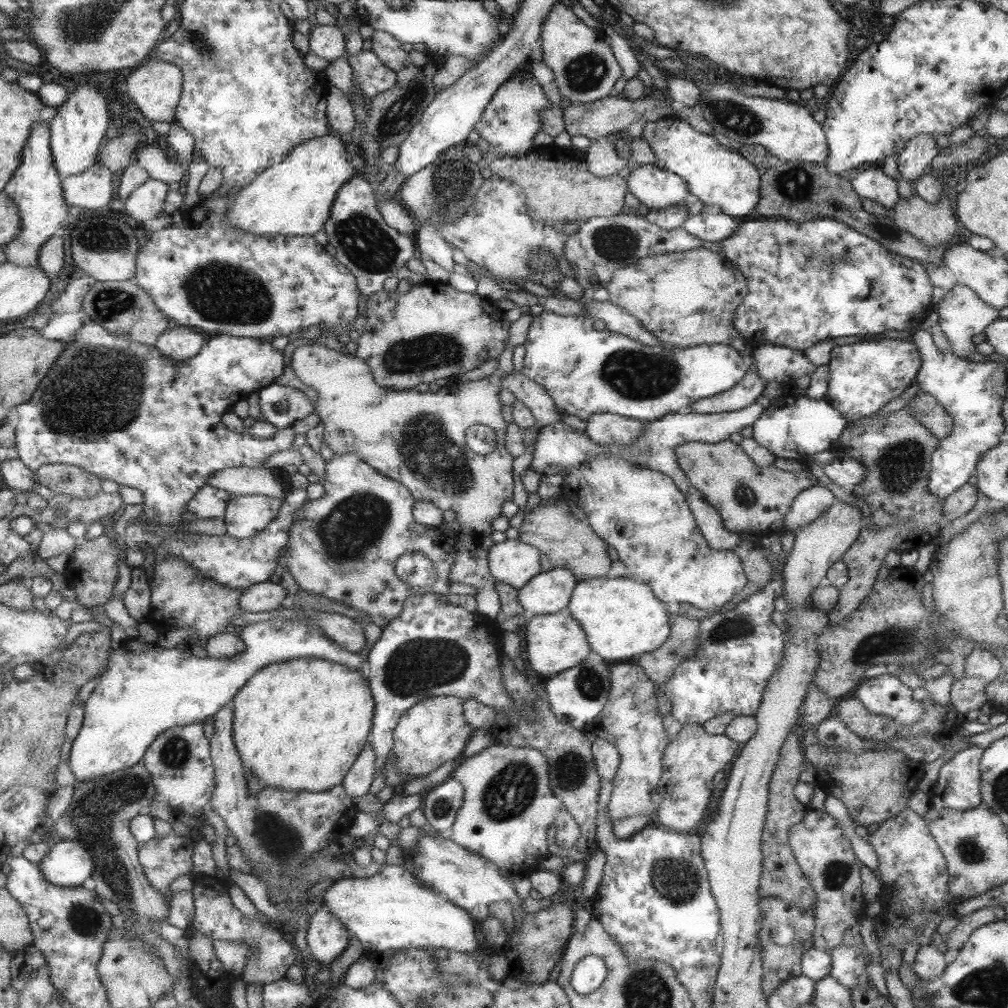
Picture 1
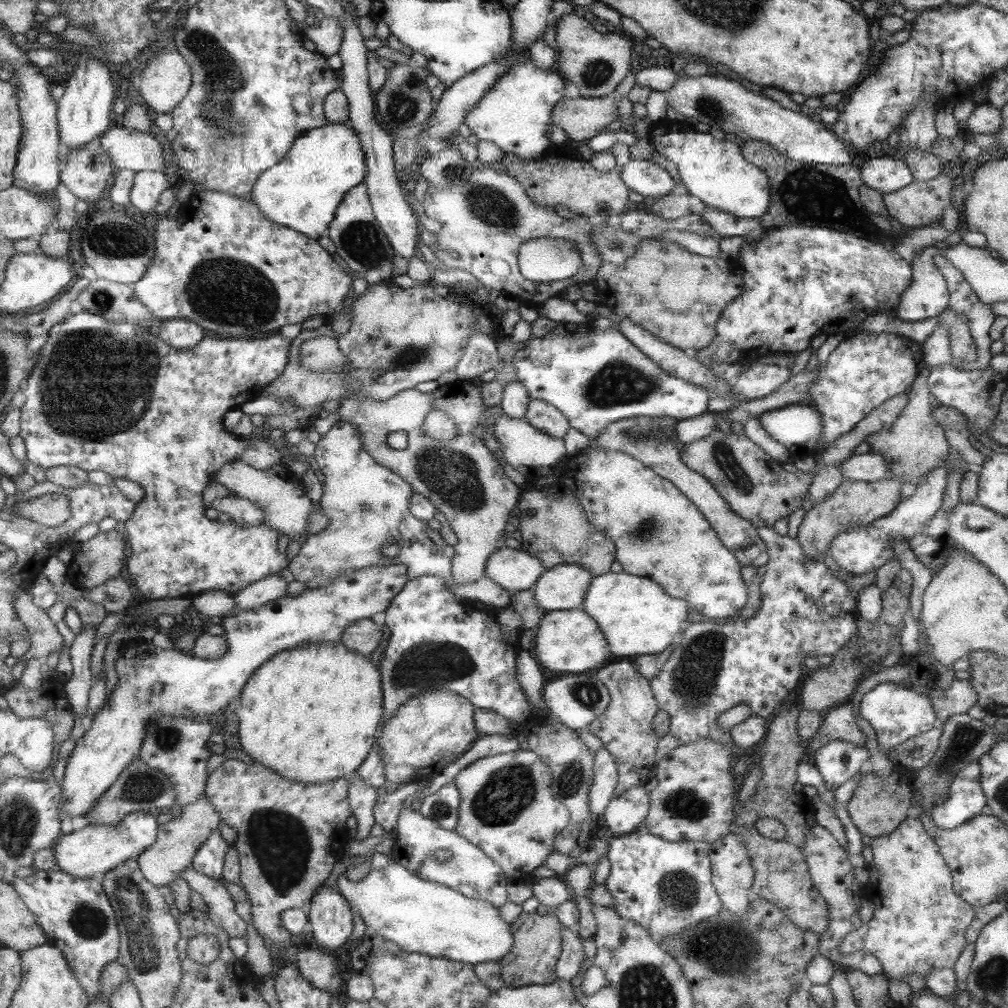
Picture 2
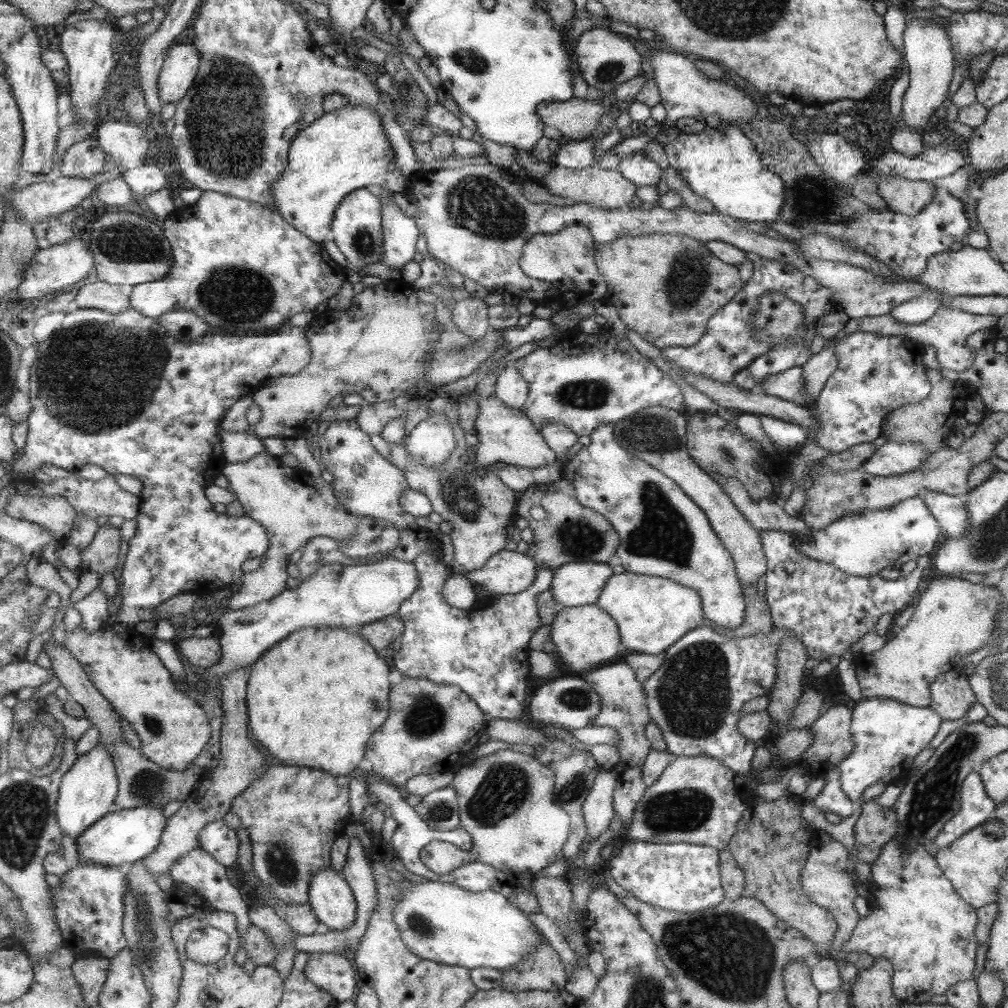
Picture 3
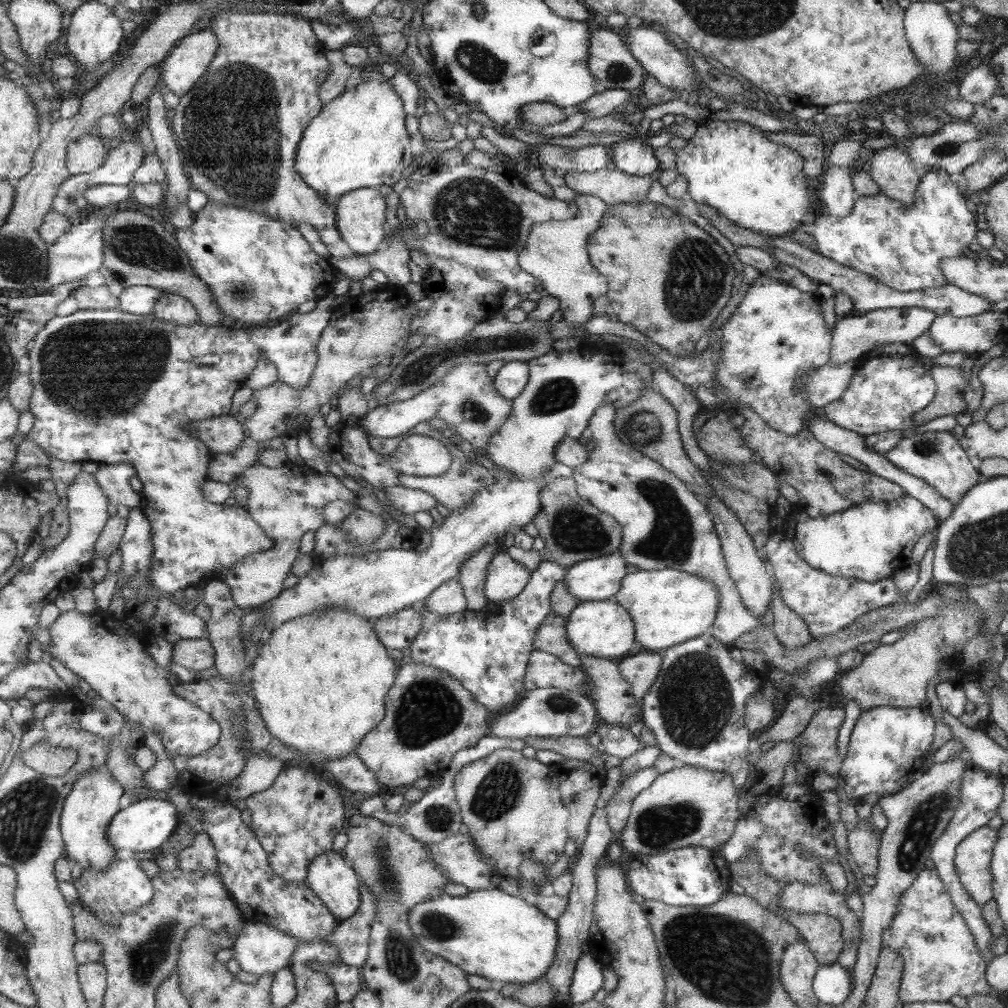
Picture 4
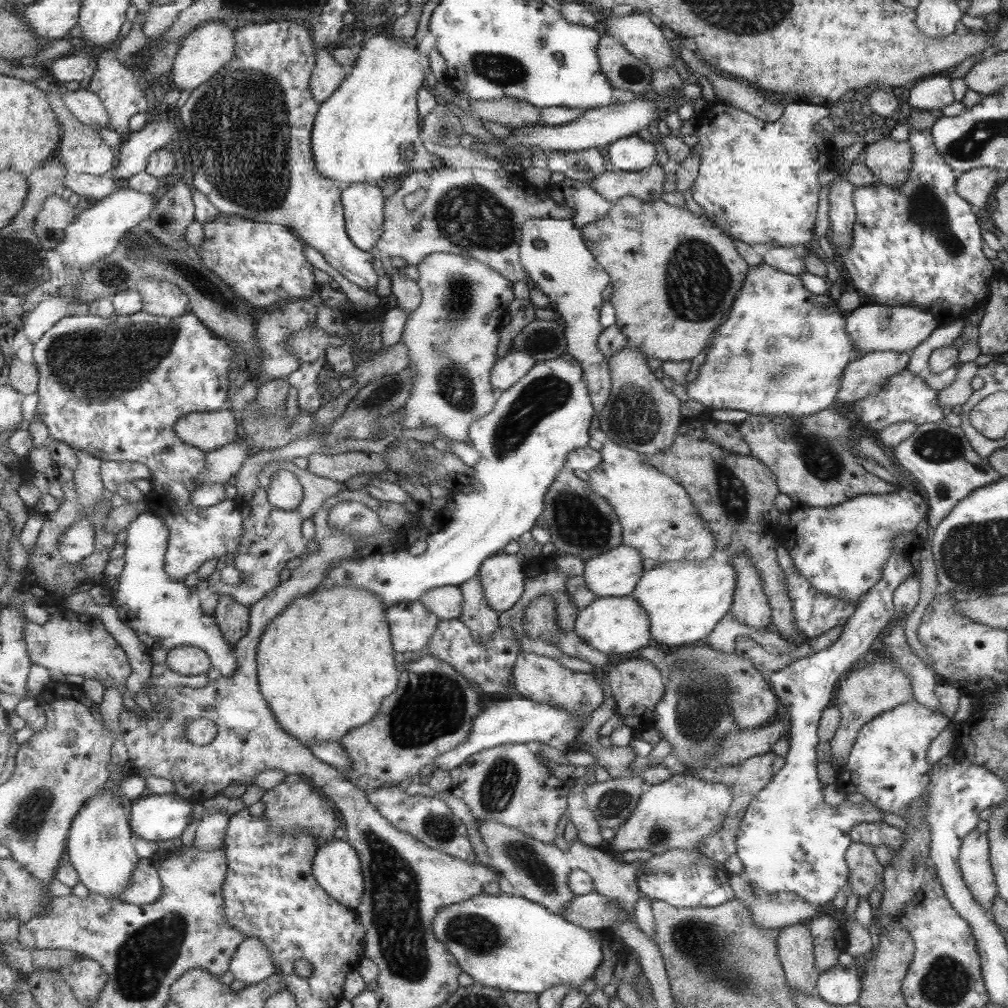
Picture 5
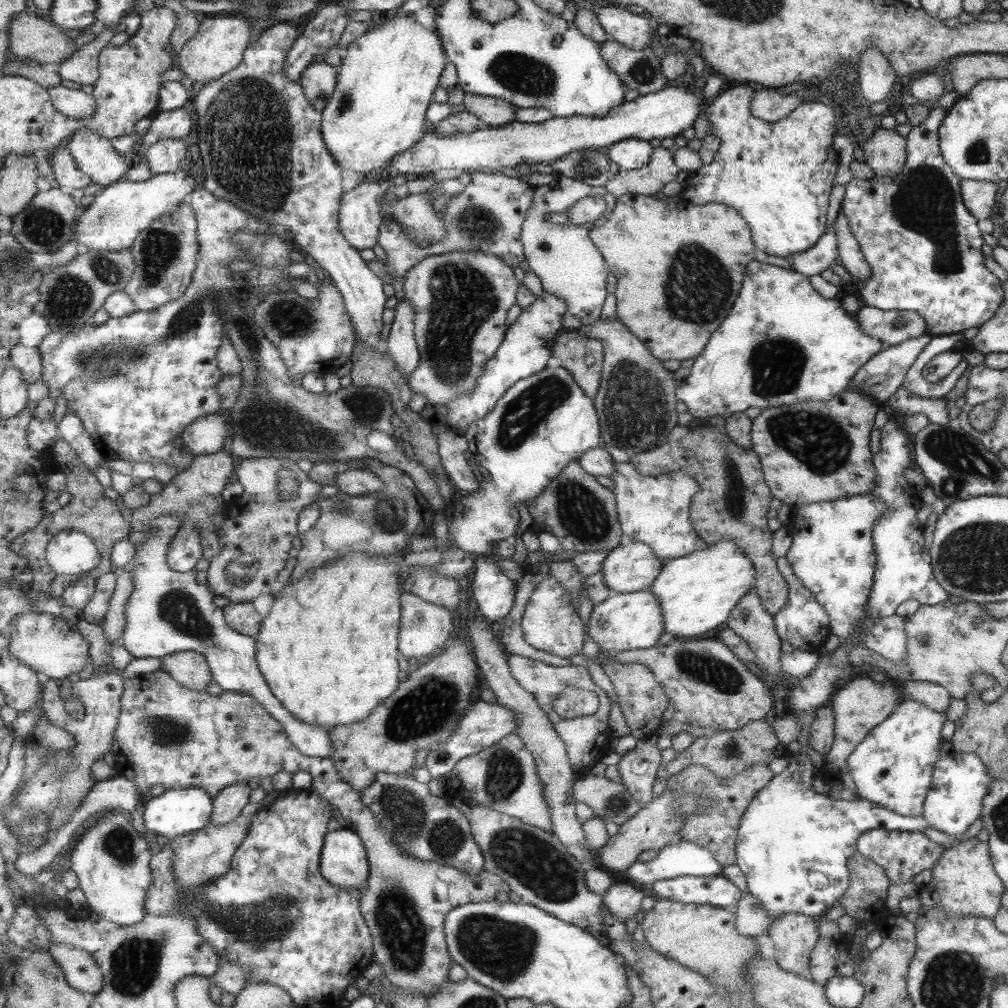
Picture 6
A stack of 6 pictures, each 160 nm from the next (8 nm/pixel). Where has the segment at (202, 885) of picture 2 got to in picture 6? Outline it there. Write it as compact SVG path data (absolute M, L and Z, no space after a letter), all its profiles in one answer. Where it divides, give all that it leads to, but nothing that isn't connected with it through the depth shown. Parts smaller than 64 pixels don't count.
M247 782L238 783L223 789L217 798L214 798L215 810L211 825L227 825L241 815L249 804L251 788Z

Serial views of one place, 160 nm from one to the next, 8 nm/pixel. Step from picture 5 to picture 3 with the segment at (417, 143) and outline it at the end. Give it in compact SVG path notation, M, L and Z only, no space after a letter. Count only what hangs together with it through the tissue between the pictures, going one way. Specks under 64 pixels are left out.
M353 105L325 113L322 118L308 126L299 137L292 142L290 165L286 172L274 182L274 208L282 213L293 226L306 234L315 242L322 243L332 233L334 213L345 197L354 190L371 188L407 194L413 183L410 177L403 174L398 167L397 154L387 139L386 127L382 125L381 115L373 106Z

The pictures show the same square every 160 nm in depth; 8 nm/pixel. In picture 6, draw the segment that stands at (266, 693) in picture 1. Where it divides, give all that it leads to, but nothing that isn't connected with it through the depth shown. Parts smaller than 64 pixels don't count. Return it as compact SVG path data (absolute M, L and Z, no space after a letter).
M401 553L340 557L332 560L327 566L310 570L299 582L285 586L277 595L274 595L272 608L263 619L262 629L257 635L258 663L275 696L295 718L328 730L339 725L365 721L379 705L382 705L400 687L402 681L399 678L399 674L401 674L401 668L399 668L399 656L401 655L399 633L402 628L403 616L401 596L404 592L403 584L400 582L400 570L408 566L409 564L403 563Z

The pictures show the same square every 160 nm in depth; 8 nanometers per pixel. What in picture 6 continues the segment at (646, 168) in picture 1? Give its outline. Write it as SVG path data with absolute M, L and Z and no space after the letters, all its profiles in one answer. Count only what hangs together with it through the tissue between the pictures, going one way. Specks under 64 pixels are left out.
M629 138L609 145L605 151L614 169L625 171L645 166L653 149L646 140Z

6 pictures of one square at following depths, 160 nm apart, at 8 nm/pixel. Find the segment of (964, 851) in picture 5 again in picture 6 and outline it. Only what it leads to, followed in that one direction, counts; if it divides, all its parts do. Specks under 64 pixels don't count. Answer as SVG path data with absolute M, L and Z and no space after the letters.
M969 838L955 843L944 852L931 868L931 880L920 885L929 891L929 896L935 905L939 905L948 917L964 917L971 915L992 919L1001 906L1001 894L1005 892L1002 880L991 868L992 860L987 854L987 843Z

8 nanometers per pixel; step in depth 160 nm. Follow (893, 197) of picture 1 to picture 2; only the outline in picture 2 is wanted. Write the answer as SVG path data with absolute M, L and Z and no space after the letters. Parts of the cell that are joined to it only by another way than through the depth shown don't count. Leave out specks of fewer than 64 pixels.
M898 154L866 158L859 165L862 184L880 192L893 193L910 184L911 170Z

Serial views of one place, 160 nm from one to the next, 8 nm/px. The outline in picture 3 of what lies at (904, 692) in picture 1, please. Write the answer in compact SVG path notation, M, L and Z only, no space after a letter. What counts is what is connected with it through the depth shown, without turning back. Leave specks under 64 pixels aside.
M885 697L861 698L852 705L851 714L854 750L838 764L840 787L850 801L859 798L877 780L888 785L894 778L905 776L913 757L928 746L941 724L939 715L929 706L911 706Z

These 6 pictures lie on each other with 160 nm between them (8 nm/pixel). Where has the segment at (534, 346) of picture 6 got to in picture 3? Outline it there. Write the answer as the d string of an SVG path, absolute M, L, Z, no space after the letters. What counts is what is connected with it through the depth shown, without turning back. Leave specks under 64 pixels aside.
M508 364L499 374L496 397L507 407L523 412L525 411L523 406L526 405L527 394L529 394L529 388L525 379L519 375L518 368Z

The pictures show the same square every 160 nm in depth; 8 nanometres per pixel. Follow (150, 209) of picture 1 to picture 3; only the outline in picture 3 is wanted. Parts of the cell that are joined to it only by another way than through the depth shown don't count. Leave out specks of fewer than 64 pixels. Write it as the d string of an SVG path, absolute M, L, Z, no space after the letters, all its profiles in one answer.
M150 161L124 172L124 179L129 183L135 197L145 200L146 196L169 188L170 179L163 168Z

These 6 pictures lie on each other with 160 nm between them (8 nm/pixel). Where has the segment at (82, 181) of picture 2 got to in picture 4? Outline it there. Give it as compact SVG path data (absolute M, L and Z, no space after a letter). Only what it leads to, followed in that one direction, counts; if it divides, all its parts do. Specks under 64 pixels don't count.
M98 133L85 135L69 145L68 169L73 175L97 170L105 164L109 152Z

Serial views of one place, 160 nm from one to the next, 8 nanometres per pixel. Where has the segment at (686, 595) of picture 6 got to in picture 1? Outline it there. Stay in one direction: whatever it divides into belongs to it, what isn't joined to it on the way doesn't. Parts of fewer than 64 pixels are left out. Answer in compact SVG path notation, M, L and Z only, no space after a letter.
M625 577L590 578L586 581L578 581L571 593L569 605L566 609L571 618L577 619L582 630L587 634L590 652L598 654L604 661L627 660L635 655L650 653L665 642L670 634L670 609L672 607L661 603L654 597L650 586L645 582L635 582L634 579Z

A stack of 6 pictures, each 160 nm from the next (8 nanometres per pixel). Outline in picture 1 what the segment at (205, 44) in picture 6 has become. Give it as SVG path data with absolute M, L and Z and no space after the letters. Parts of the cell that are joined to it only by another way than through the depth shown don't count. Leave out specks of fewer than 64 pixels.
M152 58L145 65L135 68L126 79L130 100L149 122L175 123L176 112L182 100L185 75L182 67L173 62Z

